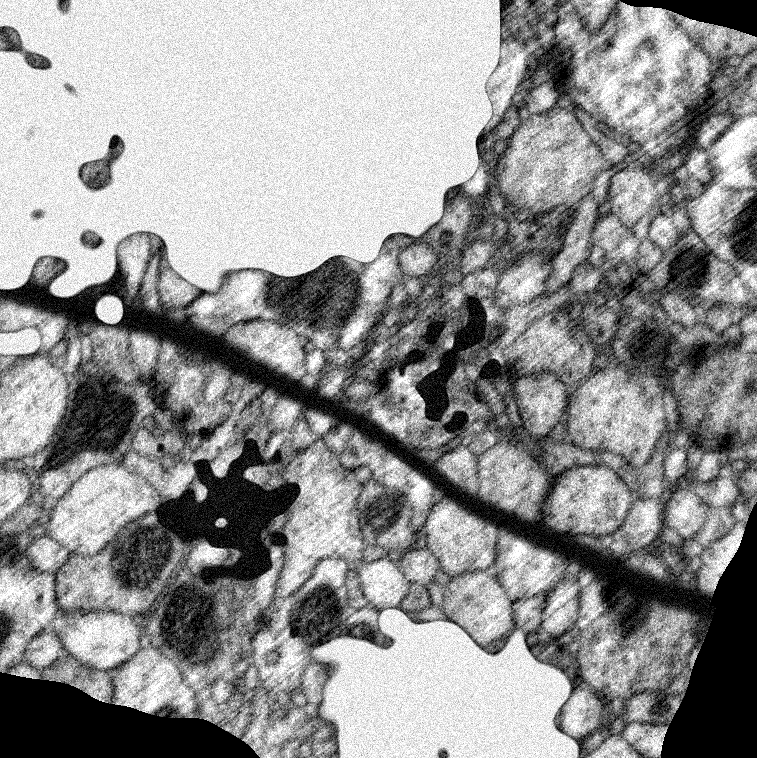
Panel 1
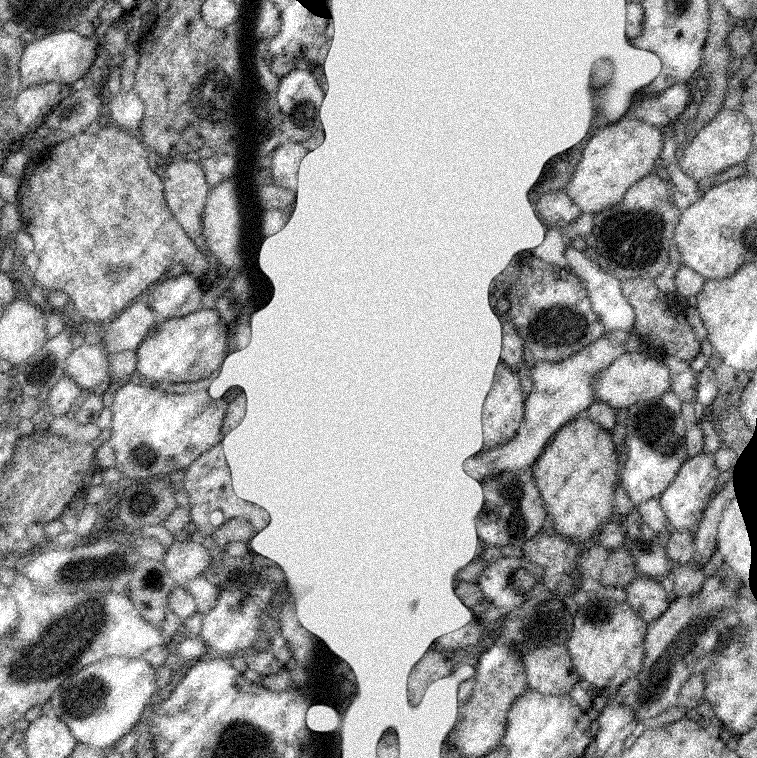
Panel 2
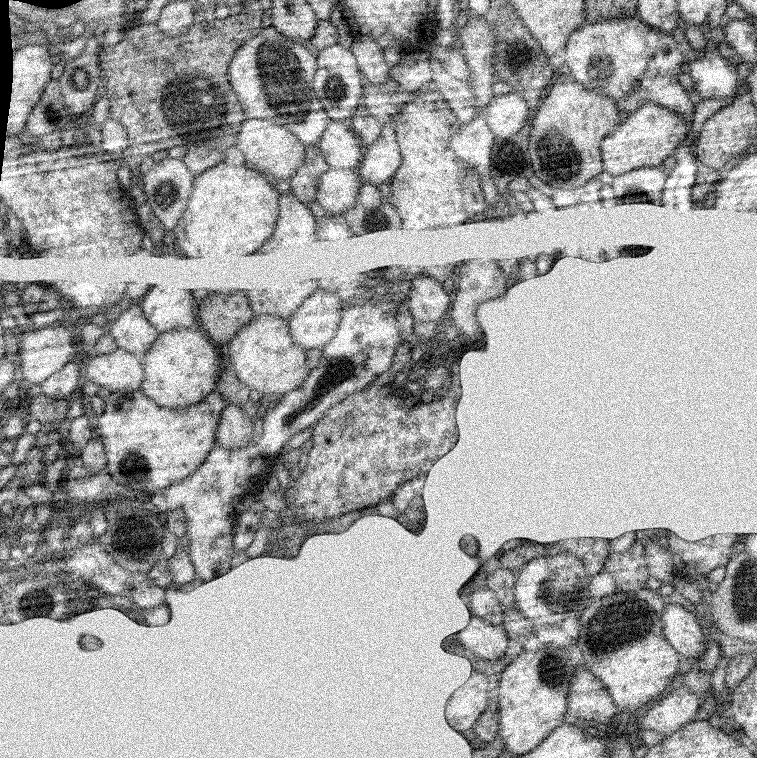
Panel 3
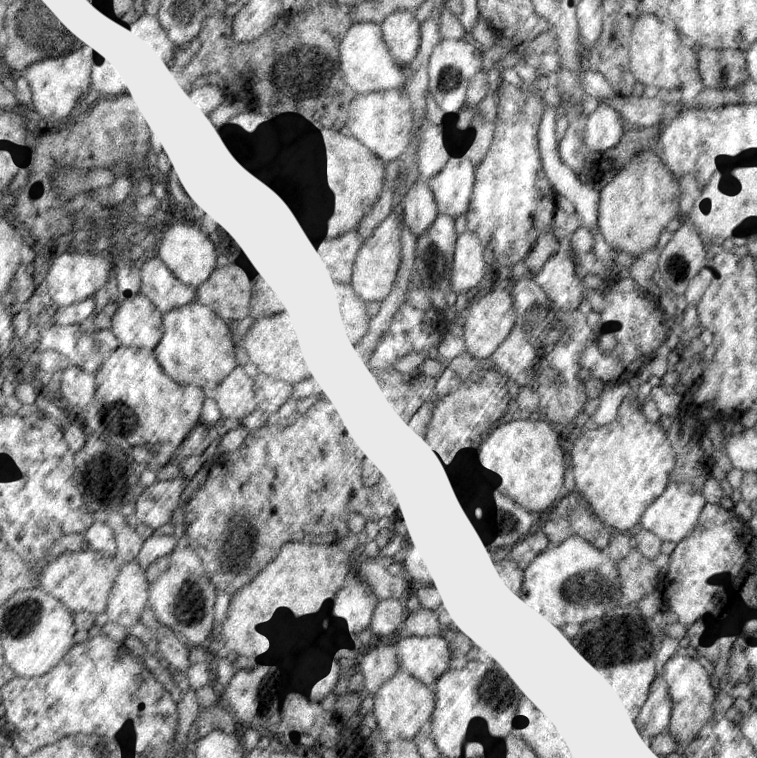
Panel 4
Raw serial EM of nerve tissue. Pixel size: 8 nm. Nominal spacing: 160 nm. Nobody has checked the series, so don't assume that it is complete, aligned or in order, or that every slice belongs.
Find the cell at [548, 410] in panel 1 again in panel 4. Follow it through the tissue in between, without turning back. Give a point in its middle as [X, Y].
[236, 397]

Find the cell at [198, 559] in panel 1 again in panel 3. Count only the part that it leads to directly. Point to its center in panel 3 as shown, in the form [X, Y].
[507, 114]

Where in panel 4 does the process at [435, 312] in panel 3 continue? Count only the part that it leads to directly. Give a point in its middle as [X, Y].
[468, 267]

